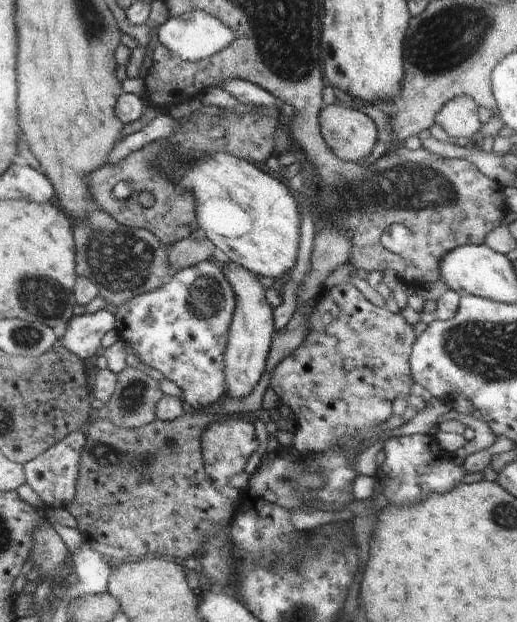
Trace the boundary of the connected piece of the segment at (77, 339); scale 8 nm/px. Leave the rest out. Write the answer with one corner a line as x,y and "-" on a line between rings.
112,309
74,316
67,324
65,335
58,339
58,345
84,361
101,353
102,337
114,329
114,323

